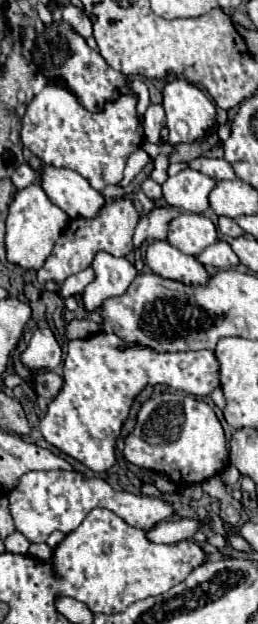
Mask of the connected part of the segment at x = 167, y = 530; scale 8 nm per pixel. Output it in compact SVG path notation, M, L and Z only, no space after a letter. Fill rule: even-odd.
M169 519L169 521L161 521L157 523L151 531L147 531L147 539L151 543L179 543L185 539L191 539L197 531L199 523L193 519Z

